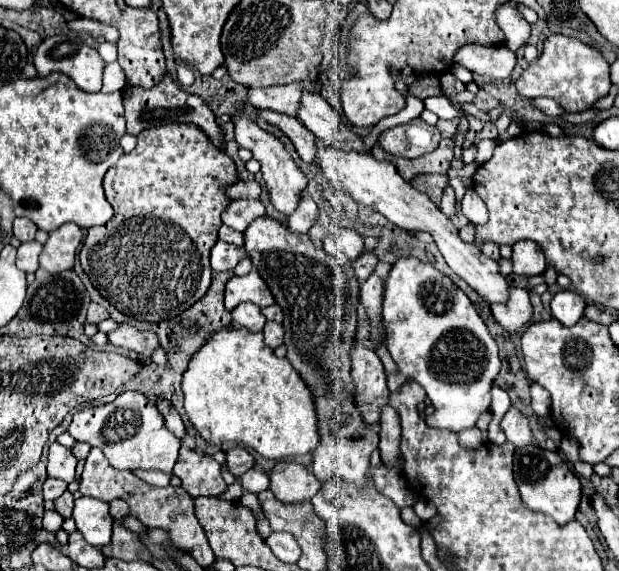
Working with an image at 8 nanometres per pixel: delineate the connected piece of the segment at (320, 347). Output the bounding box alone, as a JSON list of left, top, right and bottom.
[245,218,379,486]

